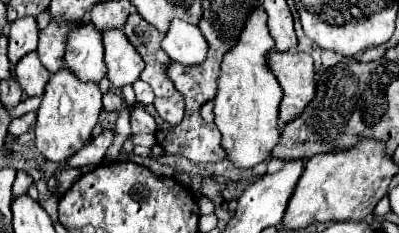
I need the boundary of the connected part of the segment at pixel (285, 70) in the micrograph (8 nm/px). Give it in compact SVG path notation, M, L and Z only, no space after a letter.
M269 51L267 67L277 77L283 99L279 105L279 123L295 119L315 95L315 69L313 59L299 51Z

